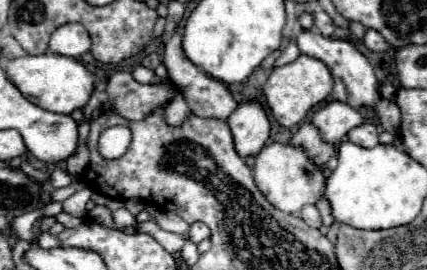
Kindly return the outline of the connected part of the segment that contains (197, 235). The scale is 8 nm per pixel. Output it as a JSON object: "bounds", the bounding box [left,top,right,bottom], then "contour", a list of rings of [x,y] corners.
{"bounds":[189,223,211,245],"contour":[[[193,223],[191,227],[189,227],[189,239],[195,243],[195,245],[199,245],[203,239],[207,239],[211,235],[211,231],[209,231],[209,227],[205,225],[205,223]]]}

